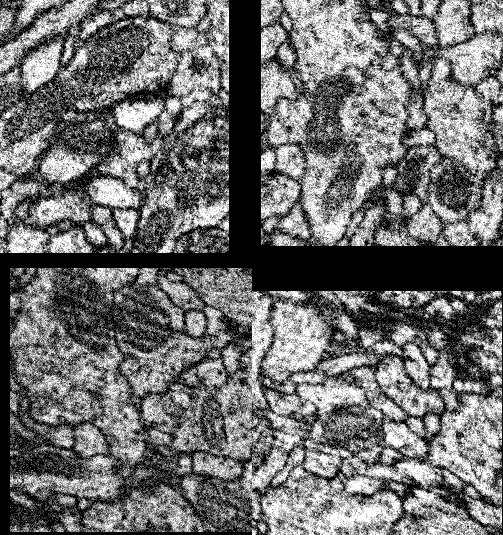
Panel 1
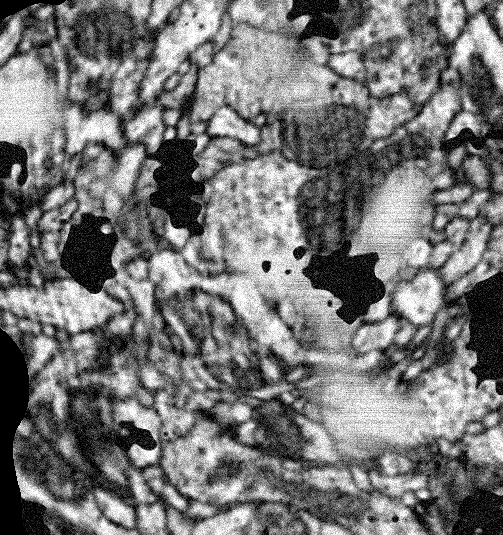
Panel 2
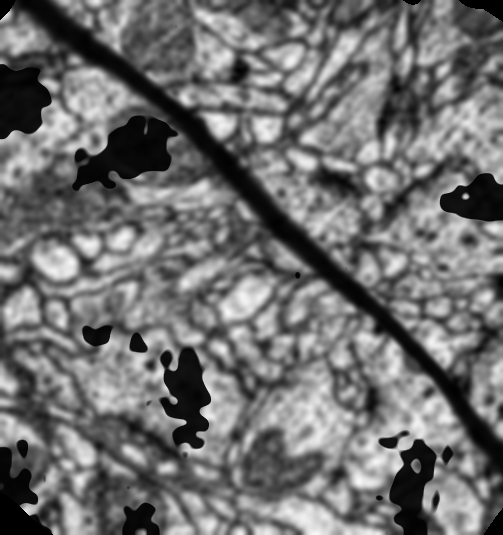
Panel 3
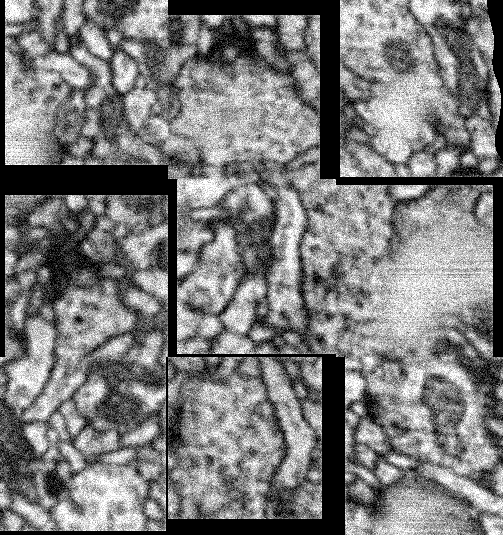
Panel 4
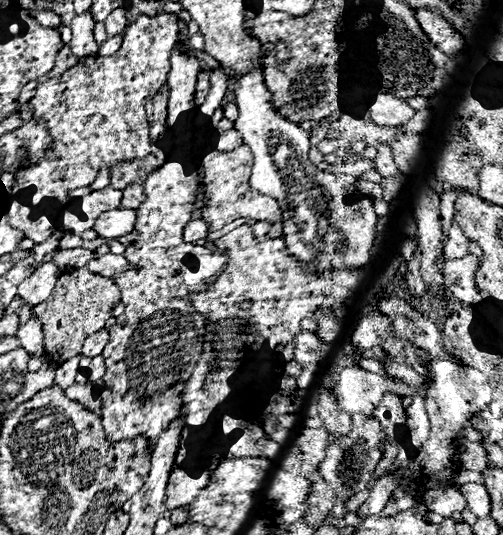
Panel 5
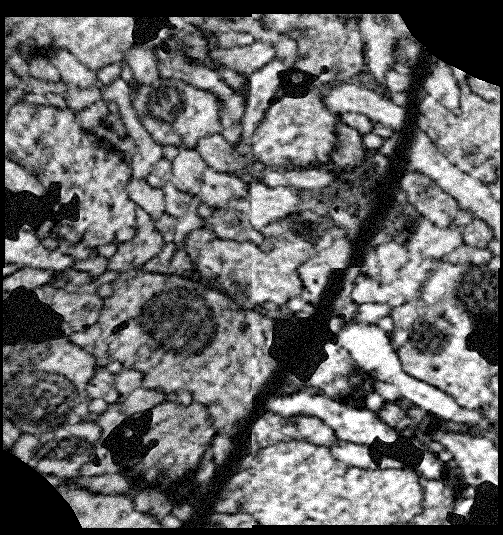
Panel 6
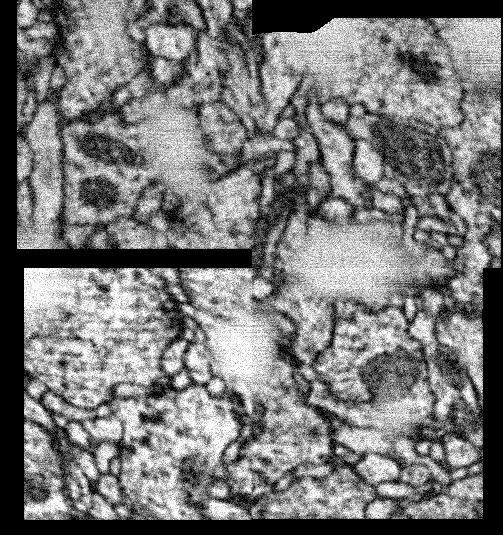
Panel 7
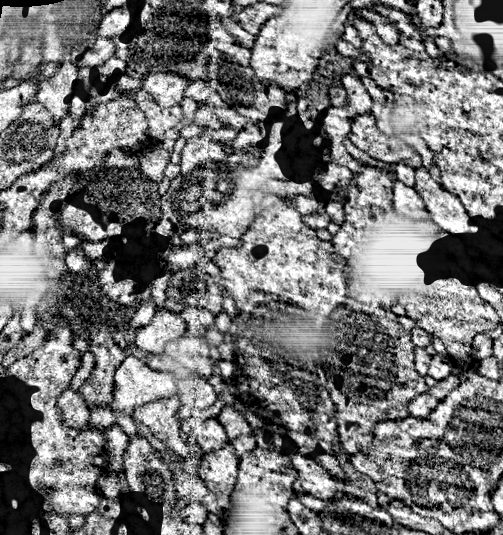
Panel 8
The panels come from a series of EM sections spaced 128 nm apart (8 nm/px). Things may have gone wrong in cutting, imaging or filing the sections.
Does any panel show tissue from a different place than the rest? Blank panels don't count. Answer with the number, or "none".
none

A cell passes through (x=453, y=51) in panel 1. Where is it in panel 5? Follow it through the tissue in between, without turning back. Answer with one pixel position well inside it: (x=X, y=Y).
(x=358, y=393)

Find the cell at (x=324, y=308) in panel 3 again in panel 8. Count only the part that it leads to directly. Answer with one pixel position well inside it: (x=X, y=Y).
(x=218, y=470)

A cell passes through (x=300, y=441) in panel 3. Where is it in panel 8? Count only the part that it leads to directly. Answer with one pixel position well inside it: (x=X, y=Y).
(x=151, y=481)

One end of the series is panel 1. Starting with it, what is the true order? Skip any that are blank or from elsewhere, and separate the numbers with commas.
1, 2, 8, 5, 6, 4, 7, 3

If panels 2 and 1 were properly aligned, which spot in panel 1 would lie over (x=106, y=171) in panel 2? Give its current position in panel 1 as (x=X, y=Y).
(x=419, y=419)

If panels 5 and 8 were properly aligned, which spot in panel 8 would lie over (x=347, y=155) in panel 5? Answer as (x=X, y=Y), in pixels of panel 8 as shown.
(x=200, y=145)

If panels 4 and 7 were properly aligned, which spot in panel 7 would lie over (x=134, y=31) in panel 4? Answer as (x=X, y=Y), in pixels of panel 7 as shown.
(x=377, y=116)

